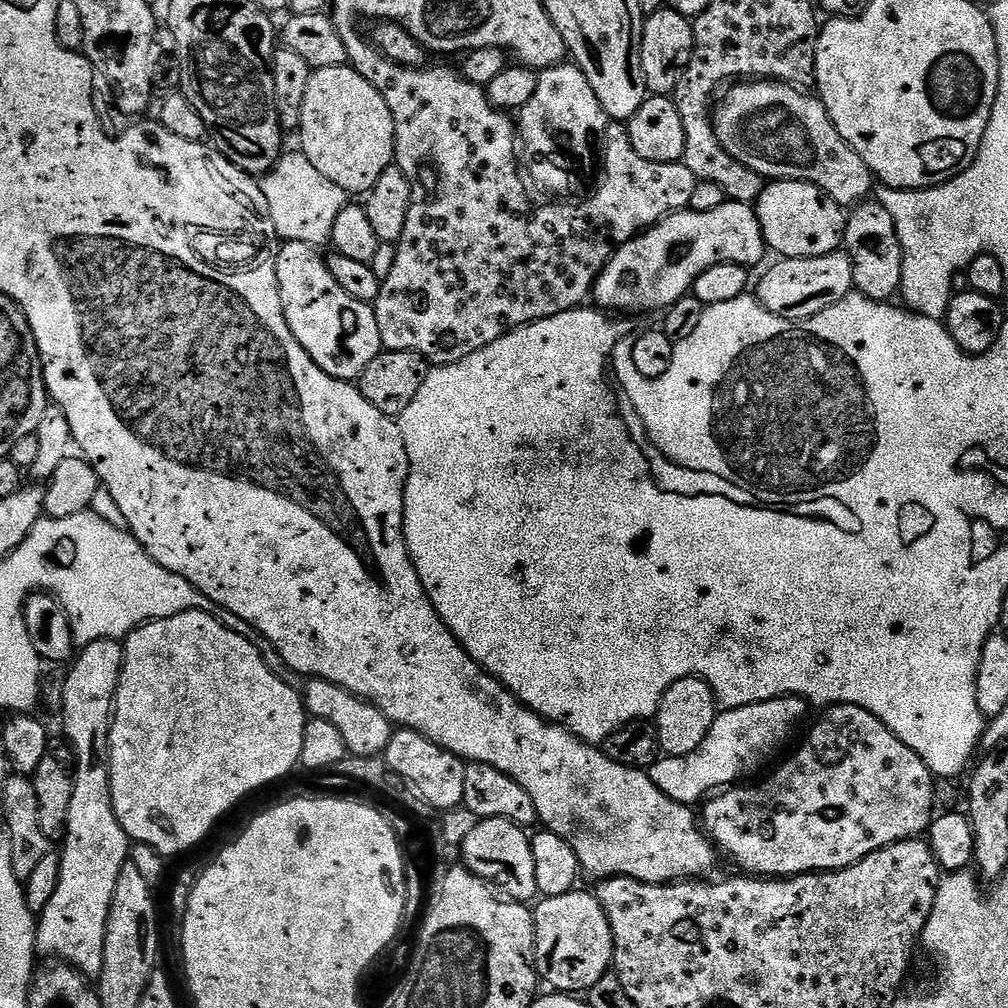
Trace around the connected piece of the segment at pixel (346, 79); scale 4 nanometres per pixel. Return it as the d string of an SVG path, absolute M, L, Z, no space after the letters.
M351 66L318 68L306 86L302 118L298 129L299 151L330 182L349 194L366 194L382 178L396 158L396 135L390 106Z

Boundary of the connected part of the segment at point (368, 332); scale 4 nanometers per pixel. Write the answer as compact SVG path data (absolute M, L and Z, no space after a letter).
M284 242L279 245L276 254L276 290L282 298L284 317L294 338L298 338L315 364L339 380L359 381L366 366L370 366L370 362L374 362L374 358L382 351L375 307L358 302L358 298L350 298L350 294L338 286L334 274L330 274L325 253L306 242Z

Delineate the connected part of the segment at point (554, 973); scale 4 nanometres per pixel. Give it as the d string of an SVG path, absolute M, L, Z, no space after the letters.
M573 890L561 896L545 896L535 905L536 918L536 971L539 979L549 984L549 989L560 994L587 993L598 978L609 975L613 967L614 934L610 930L610 918L591 891Z

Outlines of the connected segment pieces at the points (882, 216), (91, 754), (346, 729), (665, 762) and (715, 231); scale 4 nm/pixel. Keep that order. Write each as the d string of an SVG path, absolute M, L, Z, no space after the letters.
M861 202L847 213L844 221L843 251L852 259L855 291L877 302L888 302L901 291L903 250L894 218L879 202Z
M99 640L83 645L67 669L69 672L64 680L64 693L60 696L60 704L64 707L64 732L68 735L66 740L76 753L76 781L74 798L70 798L68 832L64 836L60 852L58 890L54 890L54 898L50 898L50 906L46 906L46 910L39 913L36 951L41 957L56 956L52 958L77 968L82 975L89 978L99 977L104 969L106 926L114 898L114 886L118 886L118 874L122 874L122 866L130 860L128 835L126 830L122 830L114 814L112 783L108 769L108 735L112 729L112 710L116 703L116 691L123 665L124 645L121 641Z
M309 679L302 689L302 699L309 717L331 722L342 734L342 742L346 742L349 753L353 756L369 758L383 757L386 746L390 742L394 725L374 705L356 696L342 686L334 686L334 682Z
M779 696L766 702L721 711L716 717L714 726L710 726L710 734L706 734L706 739L702 741L702 746L698 746L698 750L690 750L690 754L685 756L661 755L653 768L647 769L647 774L654 782L654 786L658 786L658 790L662 790L662 794L666 794L666 798L679 804L696 806L698 803L697 805L699 805L701 801L711 797L717 790L739 785L743 781L740 780L743 776L758 771L791 738L792 731L799 726L800 719L808 711L810 711L810 705L801 696Z
M726 202L713 212L691 210L673 212L666 219L658 221L652 228L647 228L639 236L623 244L610 258L610 262L606 262L594 285L594 304L600 310L617 308L620 312L658 311L659 313L689 295L696 279L706 270L710 270L710 266L740 264L744 268L751 269L752 264L763 262L764 252L766 253L766 245L762 226L756 217L755 207L751 204Z

